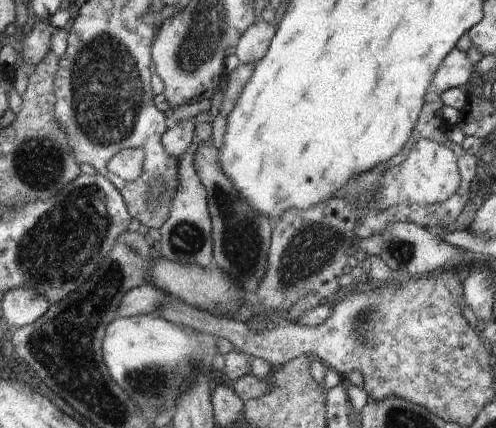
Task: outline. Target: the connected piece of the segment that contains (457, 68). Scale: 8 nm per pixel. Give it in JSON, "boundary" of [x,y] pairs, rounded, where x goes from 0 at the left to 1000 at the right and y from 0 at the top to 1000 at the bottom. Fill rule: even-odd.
{"boundary":[[[915,112],[887,150],[871,194],[889,220],[911,206],[935,201],[952,178],[956,154],[946,145],[940,121]]]}

